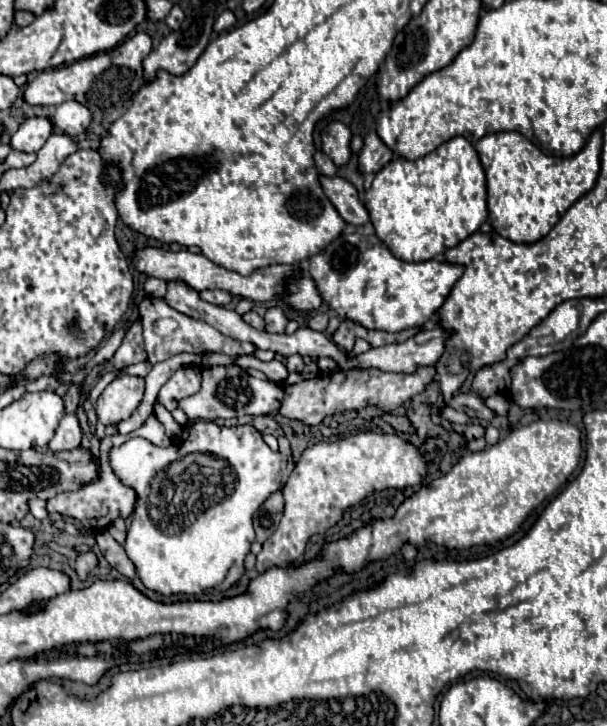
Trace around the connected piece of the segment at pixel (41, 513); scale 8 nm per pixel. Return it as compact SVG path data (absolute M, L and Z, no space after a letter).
M30 499L28 501L28 507L30 507L30 513L36 517L36 519L46 519L48 517L48 511L46 511L46 503L42 499Z

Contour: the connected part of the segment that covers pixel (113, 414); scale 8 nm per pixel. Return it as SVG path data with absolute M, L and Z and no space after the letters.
M118 375L98 397L96 413L102 425L118 425L128 419L144 397L144 379Z

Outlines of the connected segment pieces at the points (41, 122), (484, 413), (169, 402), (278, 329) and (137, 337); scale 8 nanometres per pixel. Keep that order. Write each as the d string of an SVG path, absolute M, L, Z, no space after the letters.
M30 117L10 139L10 147L24 153L38 153L46 139L52 135L52 123L46 117Z
M456 393L456 395L450 399L448 407L454 407L454 409L458 409L458 411L464 411L464 413L468 413L470 417L480 419L480 421L490 421L490 419L494 417L494 413L484 405L484 401L482 401L480 397L476 397L474 393L468 393L468 395Z
M194 367L192 369L178 369L166 381L166 385L160 389L158 401L168 411L174 411L184 397L190 397L190 395L198 393L200 387L202 387L202 369L200 367L196 367L196 369Z
M280 307L268 309L268 313L264 315L264 321L266 321L266 331L268 333L284 333L286 323L288 323L288 319L286 319L286 315Z
M135 321L134 325L130 327L130 331L126 333L122 345L118 347L118 351L112 357L112 365L116 369L124 369L126 366L136 365L136 363L147 360L142 332L140 321Z

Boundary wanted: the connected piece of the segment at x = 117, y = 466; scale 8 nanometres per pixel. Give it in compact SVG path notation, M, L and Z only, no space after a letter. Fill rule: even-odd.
M212 421L186 425L180 439L166 449L134 437L122 447L114 447L110 451L110 465L114 473L118 473L118 477L132 485L138 493L124 549L144 587L164 597L200 595L206 589L226 591L236 585L245 571L244 560L250 553L250 543L254 541L252 515L270 493L286 485L294 469L286 437L282 439L282 449L274 453L252 425L218 427ZM160 467L168 479L164 485L160 485Z

